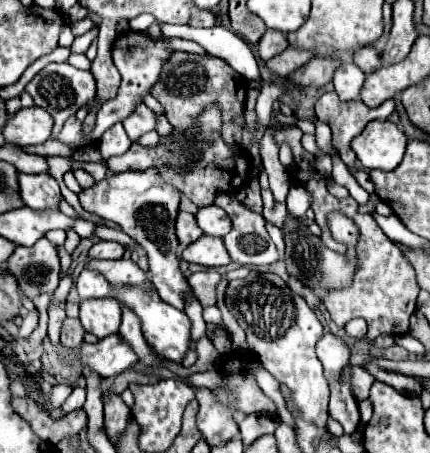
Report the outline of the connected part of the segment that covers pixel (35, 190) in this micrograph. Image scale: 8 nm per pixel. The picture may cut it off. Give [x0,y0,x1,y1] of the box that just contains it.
[19,174,61,212]

